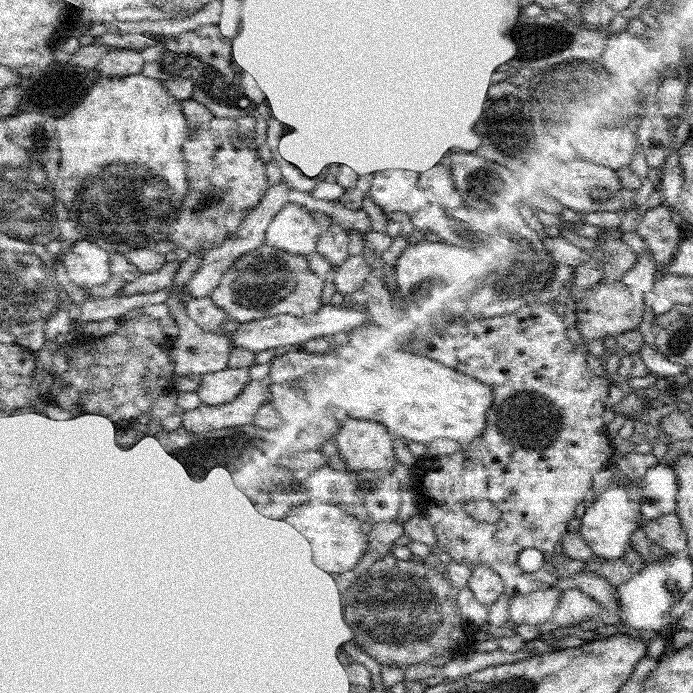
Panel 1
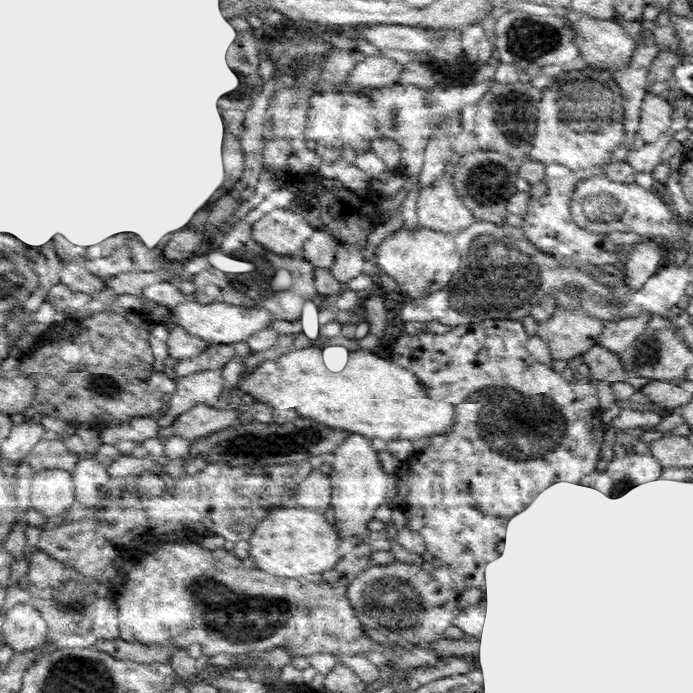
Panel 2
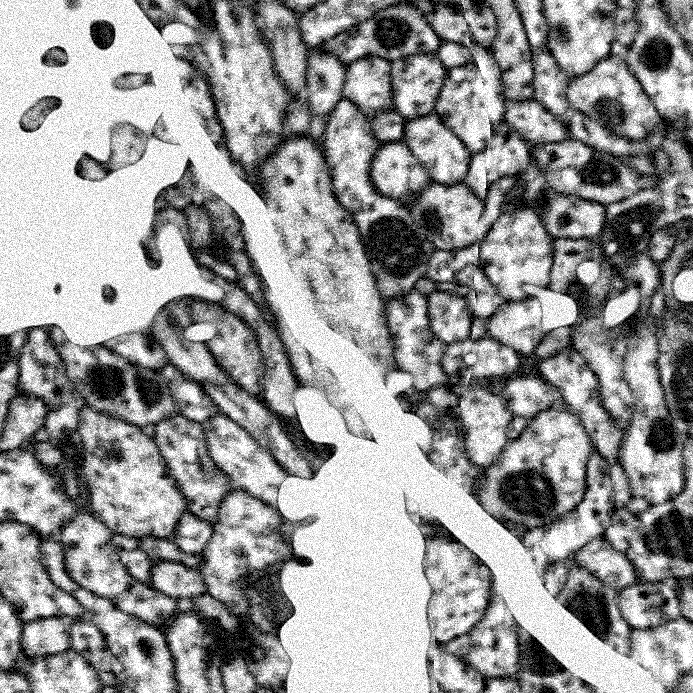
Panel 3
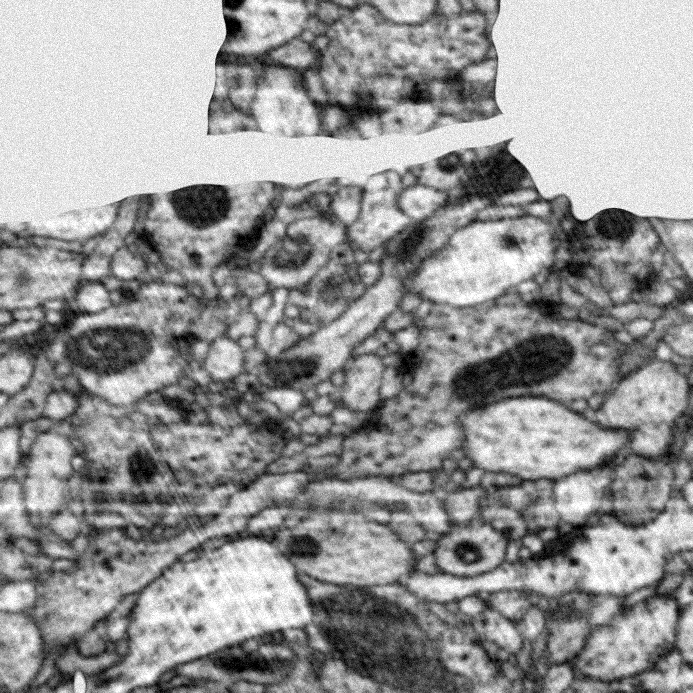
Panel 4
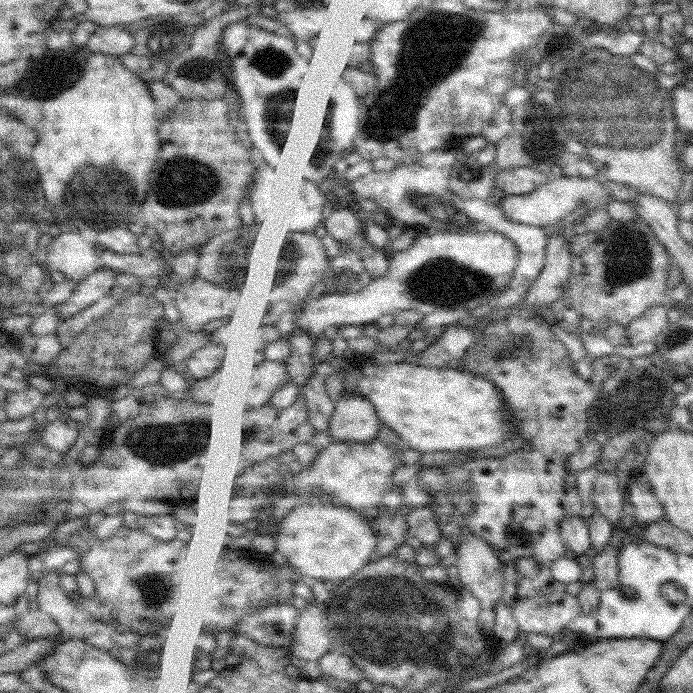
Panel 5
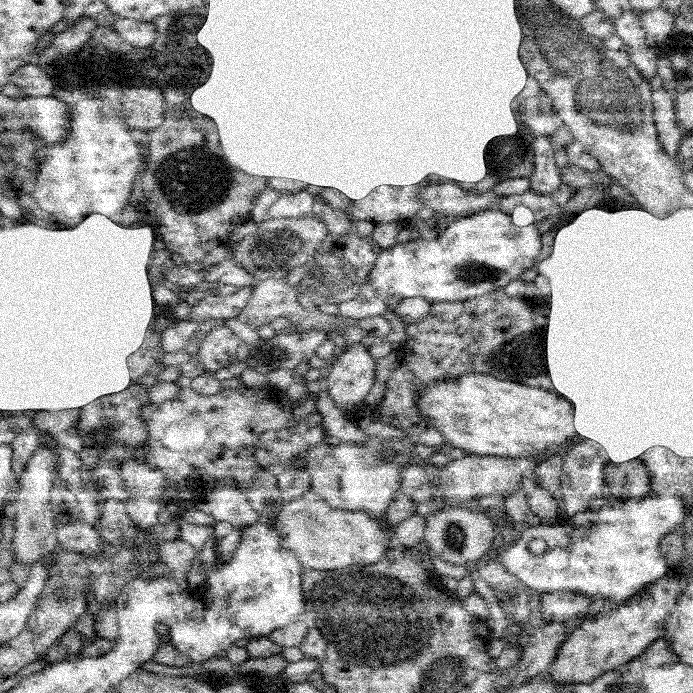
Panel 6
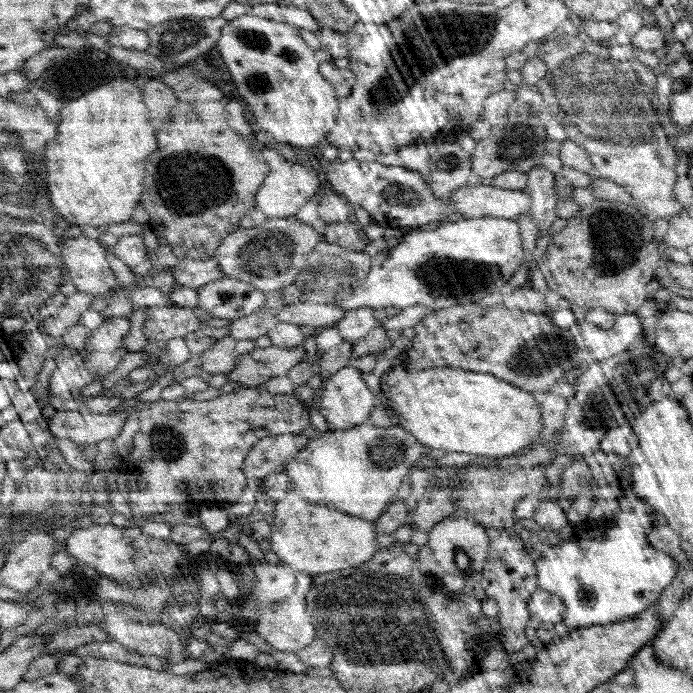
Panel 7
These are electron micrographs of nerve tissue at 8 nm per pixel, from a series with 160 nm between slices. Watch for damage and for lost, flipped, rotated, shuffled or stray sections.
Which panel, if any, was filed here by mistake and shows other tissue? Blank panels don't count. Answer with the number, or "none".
3

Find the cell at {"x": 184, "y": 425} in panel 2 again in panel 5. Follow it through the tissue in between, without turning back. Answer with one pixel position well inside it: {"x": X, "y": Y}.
{"x": 261, "y": 381}

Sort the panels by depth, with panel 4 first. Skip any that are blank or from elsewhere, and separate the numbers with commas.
4, 6, 7, 5, 1, 2

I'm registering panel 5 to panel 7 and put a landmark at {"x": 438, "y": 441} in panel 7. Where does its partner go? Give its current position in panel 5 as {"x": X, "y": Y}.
{"x": 444, "y": 443}

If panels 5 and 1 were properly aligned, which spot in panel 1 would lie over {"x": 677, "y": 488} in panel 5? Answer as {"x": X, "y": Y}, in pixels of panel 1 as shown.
{"x": 681, "y": 482}

